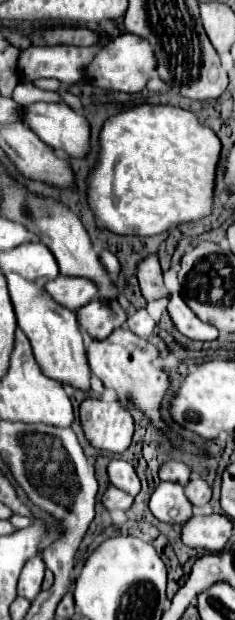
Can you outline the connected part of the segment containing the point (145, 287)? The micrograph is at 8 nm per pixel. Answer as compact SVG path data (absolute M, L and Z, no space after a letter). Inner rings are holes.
M152 254L148 258L144 258L138 266L138 280L140 280L140 290L142 296L152 302L152 300L162 300L162 298L170 298L170 292L166 290L164 282L162 282L162 270L158 264L158 256Z

